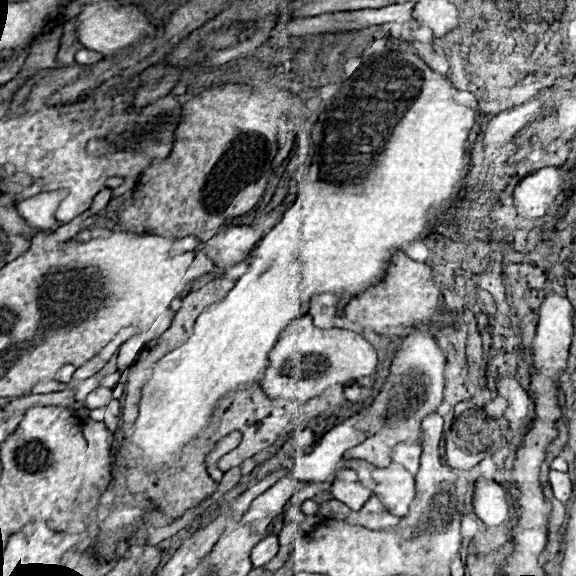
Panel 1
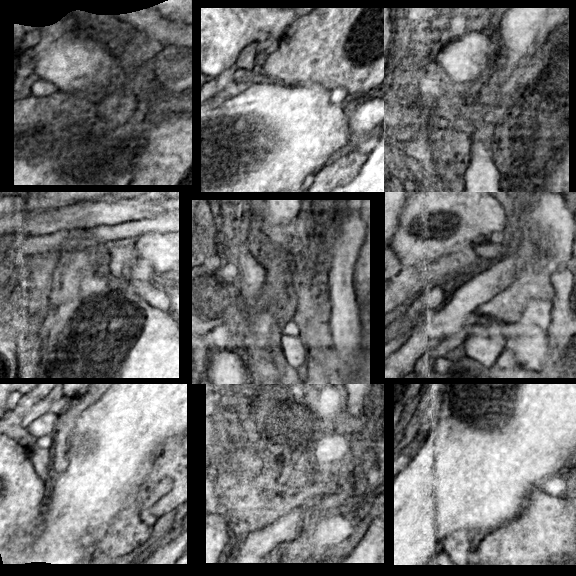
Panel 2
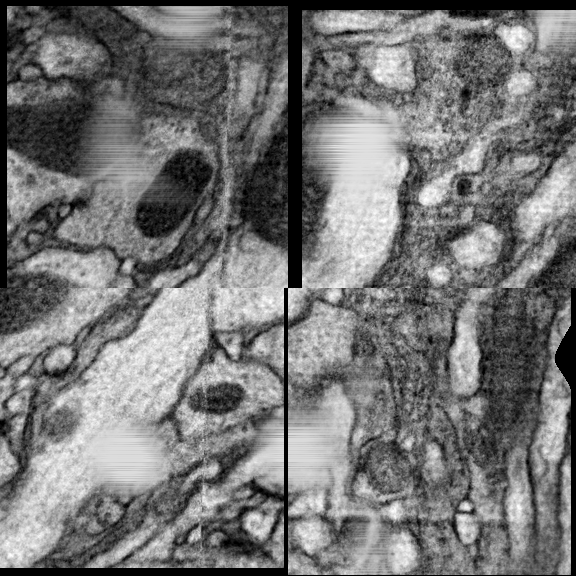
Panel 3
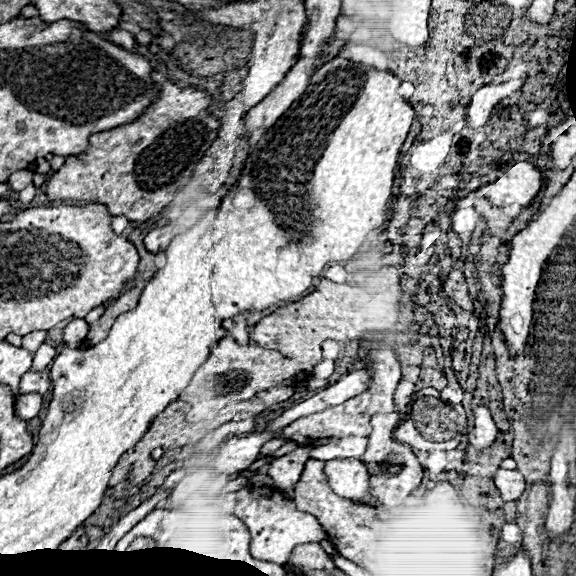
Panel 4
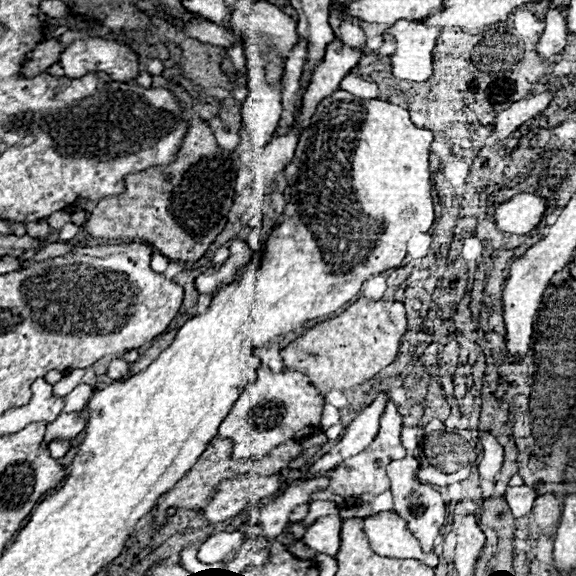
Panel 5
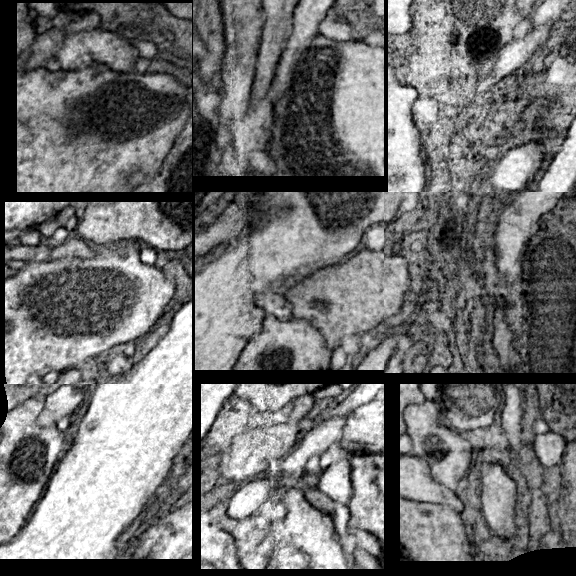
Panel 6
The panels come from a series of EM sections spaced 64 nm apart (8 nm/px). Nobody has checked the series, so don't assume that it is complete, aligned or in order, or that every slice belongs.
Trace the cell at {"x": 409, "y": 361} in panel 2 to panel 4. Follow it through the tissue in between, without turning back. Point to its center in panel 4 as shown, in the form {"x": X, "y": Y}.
{"x": 238, "y": 455}

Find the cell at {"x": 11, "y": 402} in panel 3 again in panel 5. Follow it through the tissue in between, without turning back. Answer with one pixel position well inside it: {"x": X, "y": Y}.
{"x": 65, "y": 427}

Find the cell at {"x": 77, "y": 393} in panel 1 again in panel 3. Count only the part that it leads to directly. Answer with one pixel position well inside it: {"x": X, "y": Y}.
{"x": 26, "y": 382}

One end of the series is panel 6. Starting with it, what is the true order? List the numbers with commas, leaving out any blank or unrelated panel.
6, 5, 4, 3, 2, 1

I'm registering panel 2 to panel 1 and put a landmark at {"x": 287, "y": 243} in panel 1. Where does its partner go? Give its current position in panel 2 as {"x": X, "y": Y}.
{"x": 421, "y": 480}

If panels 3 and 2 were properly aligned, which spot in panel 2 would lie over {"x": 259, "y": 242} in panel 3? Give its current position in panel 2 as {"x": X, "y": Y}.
{"x": 468, "y": 434}

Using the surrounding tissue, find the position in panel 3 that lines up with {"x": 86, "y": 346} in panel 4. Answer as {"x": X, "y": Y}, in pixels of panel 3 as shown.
{"x": 71, "y": 373}

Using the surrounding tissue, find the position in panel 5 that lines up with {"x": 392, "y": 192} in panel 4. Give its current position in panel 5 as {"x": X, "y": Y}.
{"x": 428, "y": 201}

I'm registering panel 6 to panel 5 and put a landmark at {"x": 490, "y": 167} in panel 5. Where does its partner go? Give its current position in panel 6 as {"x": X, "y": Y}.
{"x": 476, "y": 123}

